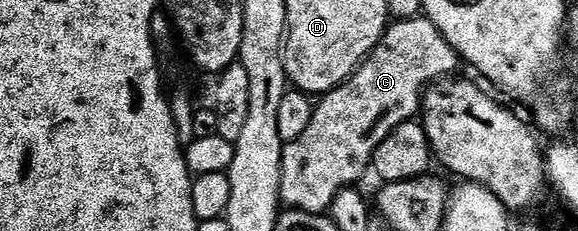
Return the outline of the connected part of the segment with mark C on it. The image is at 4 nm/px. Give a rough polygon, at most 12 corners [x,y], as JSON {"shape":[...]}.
{"shape":[[398,19],[282,147],[282,205],[325,214],[458,52]]}

